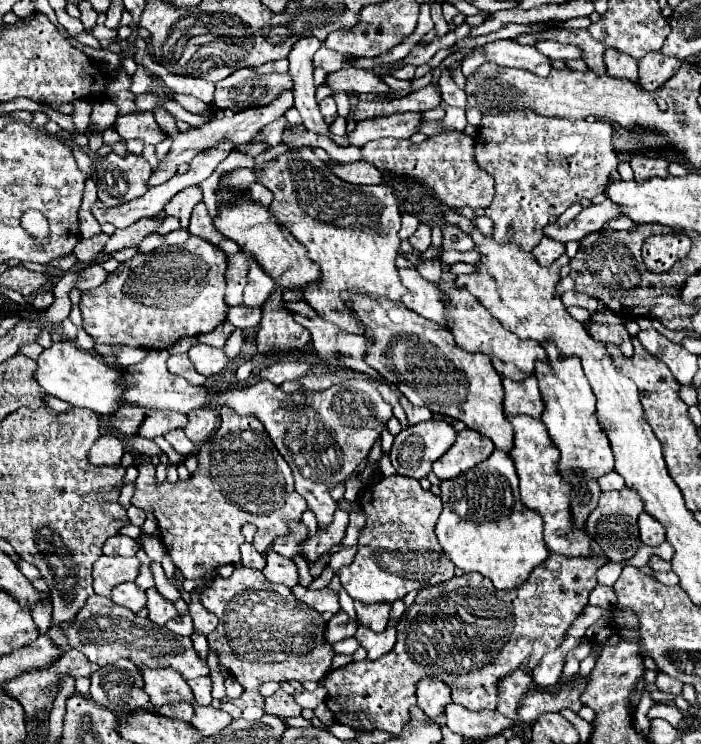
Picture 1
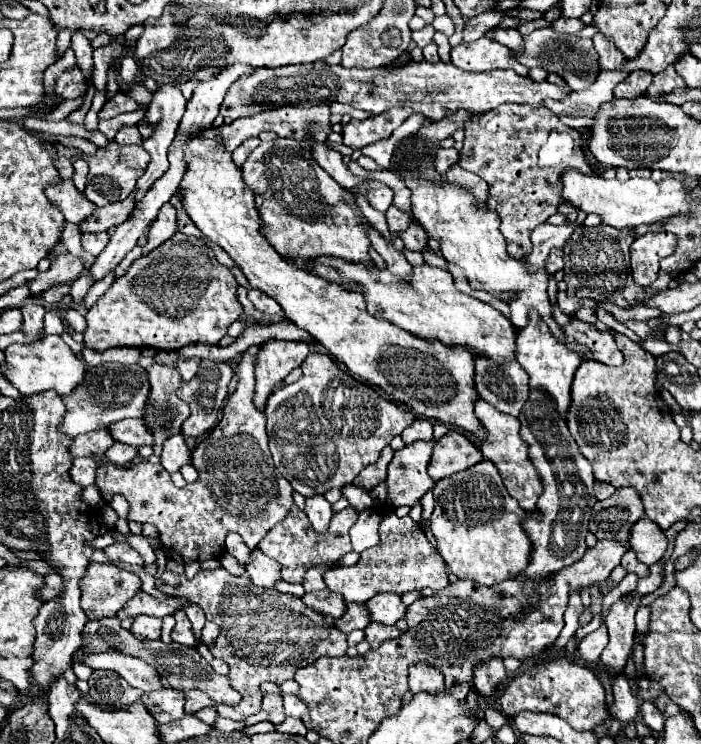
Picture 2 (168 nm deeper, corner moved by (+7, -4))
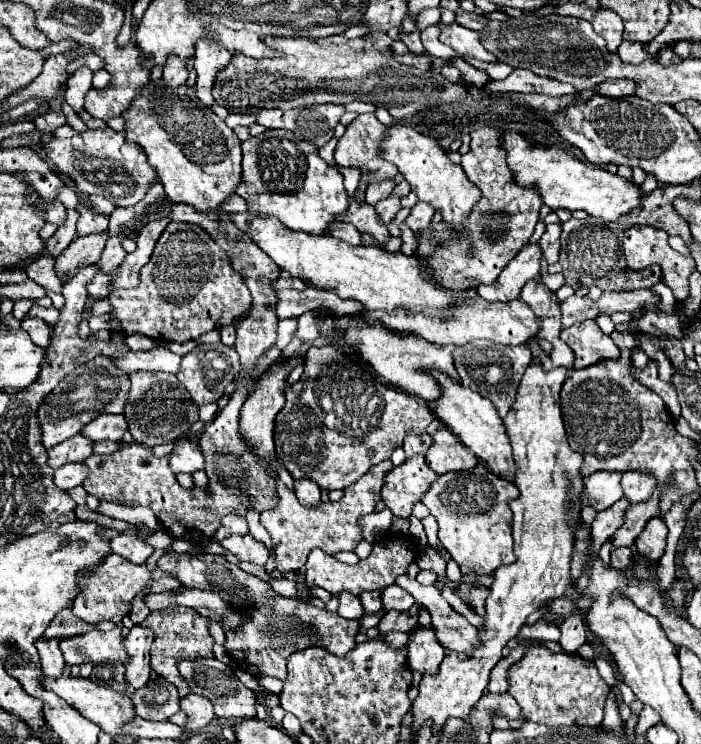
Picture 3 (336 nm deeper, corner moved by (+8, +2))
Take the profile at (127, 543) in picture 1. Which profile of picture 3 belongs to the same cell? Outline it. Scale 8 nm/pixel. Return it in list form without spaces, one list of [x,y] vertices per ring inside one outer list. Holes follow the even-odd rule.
[[[120,534],[120,536],[112,538],[112,552],[124,556],[126,560],[130,560],[134,564],[146,564],[146,560],[152,556],[154,548],[138,536]]]

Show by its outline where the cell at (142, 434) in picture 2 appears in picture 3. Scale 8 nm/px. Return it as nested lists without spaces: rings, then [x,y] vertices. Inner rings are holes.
[[[100,414],[100,418],[94,418],[80,430],[86,438],[96,440],[112,440],[112,442],[122,442],[122,434],[128,430],[126,418],[122,414]]]

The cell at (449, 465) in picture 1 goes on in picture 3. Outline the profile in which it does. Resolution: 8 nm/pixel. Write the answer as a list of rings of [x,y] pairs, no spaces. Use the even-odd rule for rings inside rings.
[[[438,428],[432,434],[434,444],[426,452],[426,462],[436,474],[472,470],[476,466],[476,456],[456,438],[448,428]]]

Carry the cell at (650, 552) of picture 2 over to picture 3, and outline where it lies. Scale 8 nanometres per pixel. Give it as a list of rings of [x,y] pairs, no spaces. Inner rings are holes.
[[[652,518],[648,520],[646,528],[642,530],[642,534],[636,538],[636,550],[642,558],[648,560],[660,560],[666,548],[666,524],[662,518]]]

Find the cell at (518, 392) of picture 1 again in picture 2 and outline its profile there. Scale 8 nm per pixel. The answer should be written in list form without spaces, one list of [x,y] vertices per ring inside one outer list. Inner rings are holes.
[[[475,358],[475,384],[485,402],[511,416],[519,416],[529,396],[529,376],[515,360],[497,364],[489,358]]]

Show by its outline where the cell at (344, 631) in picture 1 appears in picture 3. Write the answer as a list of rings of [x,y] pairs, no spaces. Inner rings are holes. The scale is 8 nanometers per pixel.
[[[364,592],[360,594],[360,600],[364,604],[364,610],[370,614],[370,612],[378,612],[382,608],[382,602],[380,602],[380,594],[382,592]]]

